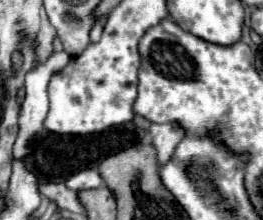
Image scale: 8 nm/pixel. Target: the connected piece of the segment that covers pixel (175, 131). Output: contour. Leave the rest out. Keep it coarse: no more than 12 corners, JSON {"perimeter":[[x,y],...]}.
{"perimeter":[[151,124],[149,132],[161,164],[185,134],[173,124]]}

